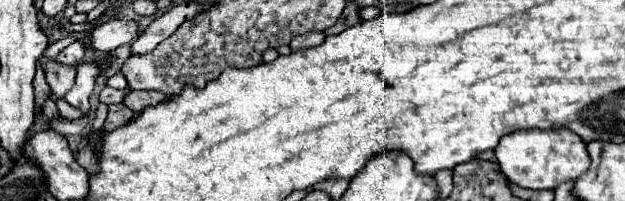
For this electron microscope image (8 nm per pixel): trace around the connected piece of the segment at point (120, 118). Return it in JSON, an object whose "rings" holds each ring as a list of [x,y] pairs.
{"rings":[[[118,103],[118,105],[108,105],[108,119],[102,127],[102,133],[108,133],[108,131],[114,131],[122,125],[126,125],[130,119],[134,119],[134,113],[124,105],[124,103]]]}

